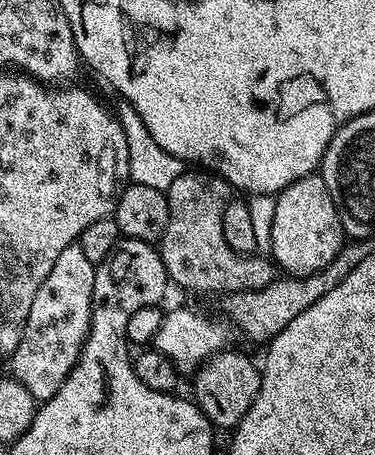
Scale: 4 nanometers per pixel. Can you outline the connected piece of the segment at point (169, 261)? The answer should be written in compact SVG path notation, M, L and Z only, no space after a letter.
M185 169L166 194L170 221L166 221L166 233L158 240L158 250L169 280L175 286L177 283L182 290L197 291L200 295L227 297L239 291L261 291L278 278L278 268L271 258L260 253L239 255L226 245L226 236L222 234L222 213L226 213L226 205L233 198L234 191L222 176L207 169Z

